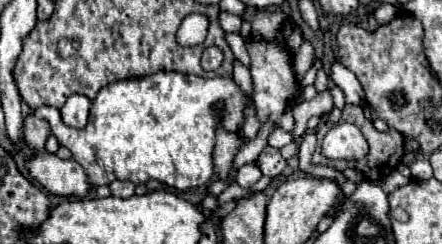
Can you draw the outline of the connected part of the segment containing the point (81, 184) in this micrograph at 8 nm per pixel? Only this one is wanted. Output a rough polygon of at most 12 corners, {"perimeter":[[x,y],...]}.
{"perimeter":[[38,152],[30,174],[56,196],[86,198],[90,180],[76,160]]}

